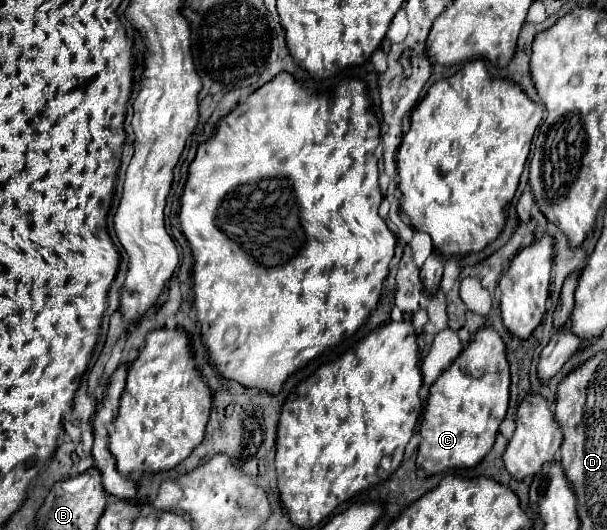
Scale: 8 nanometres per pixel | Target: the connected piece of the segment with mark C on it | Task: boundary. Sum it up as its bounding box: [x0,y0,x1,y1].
[416,327,510,477]

